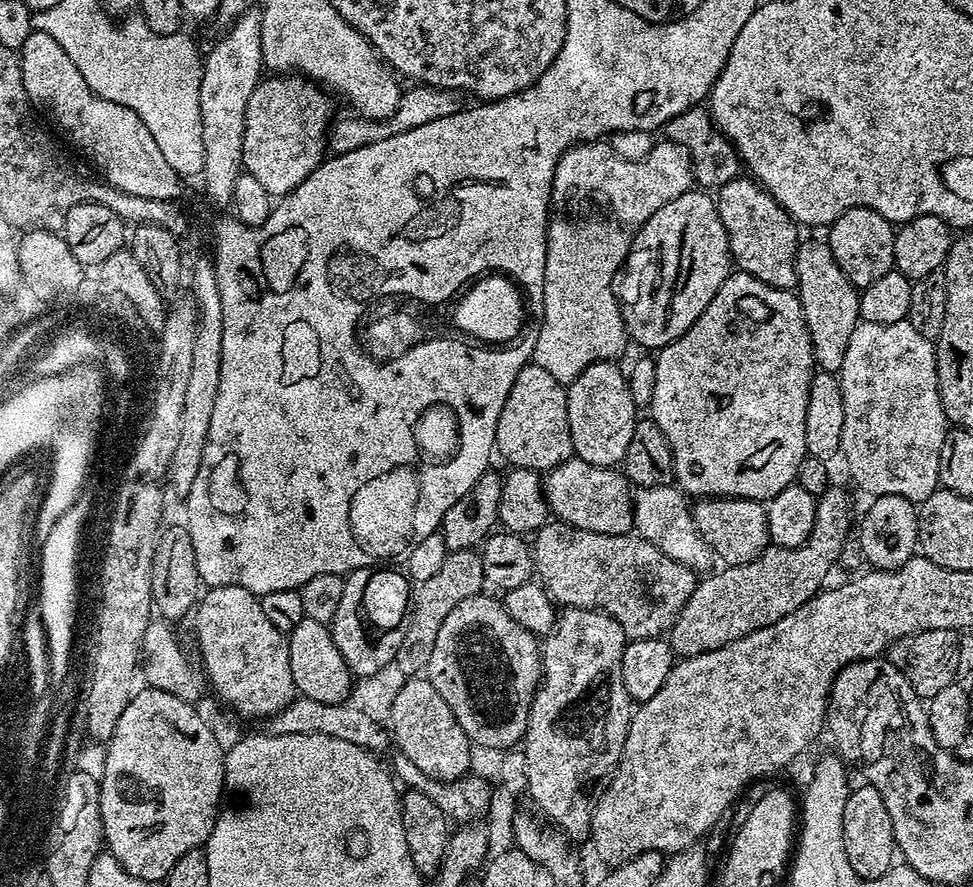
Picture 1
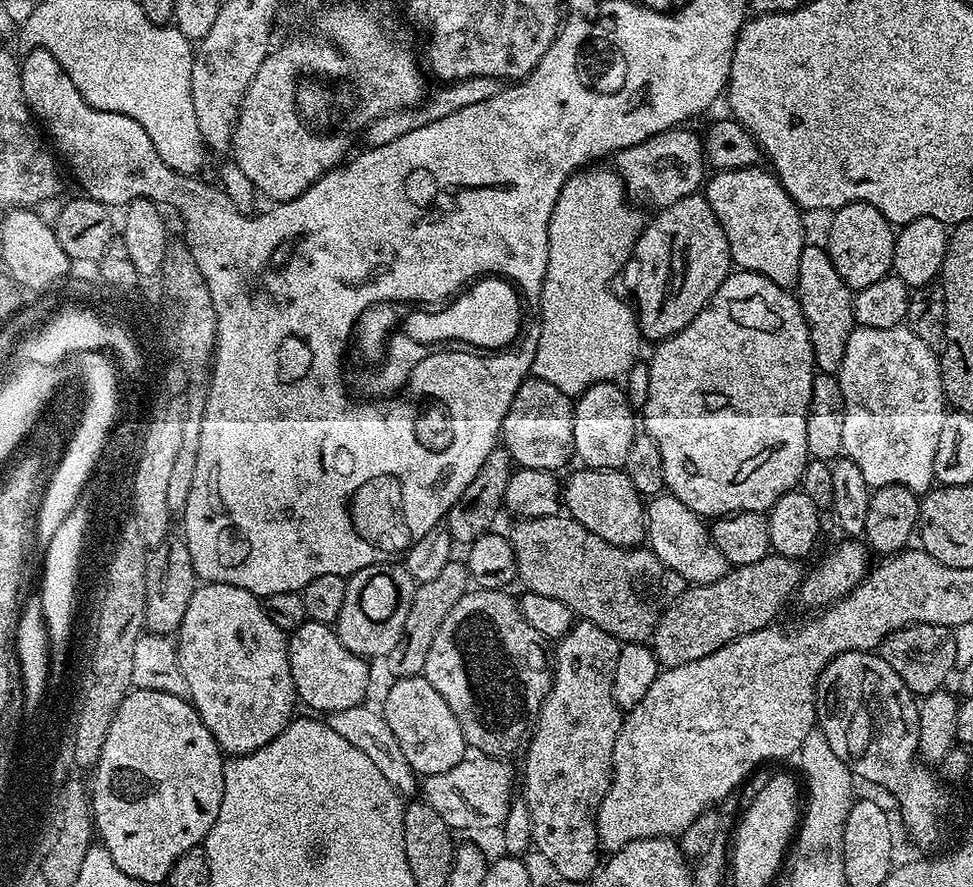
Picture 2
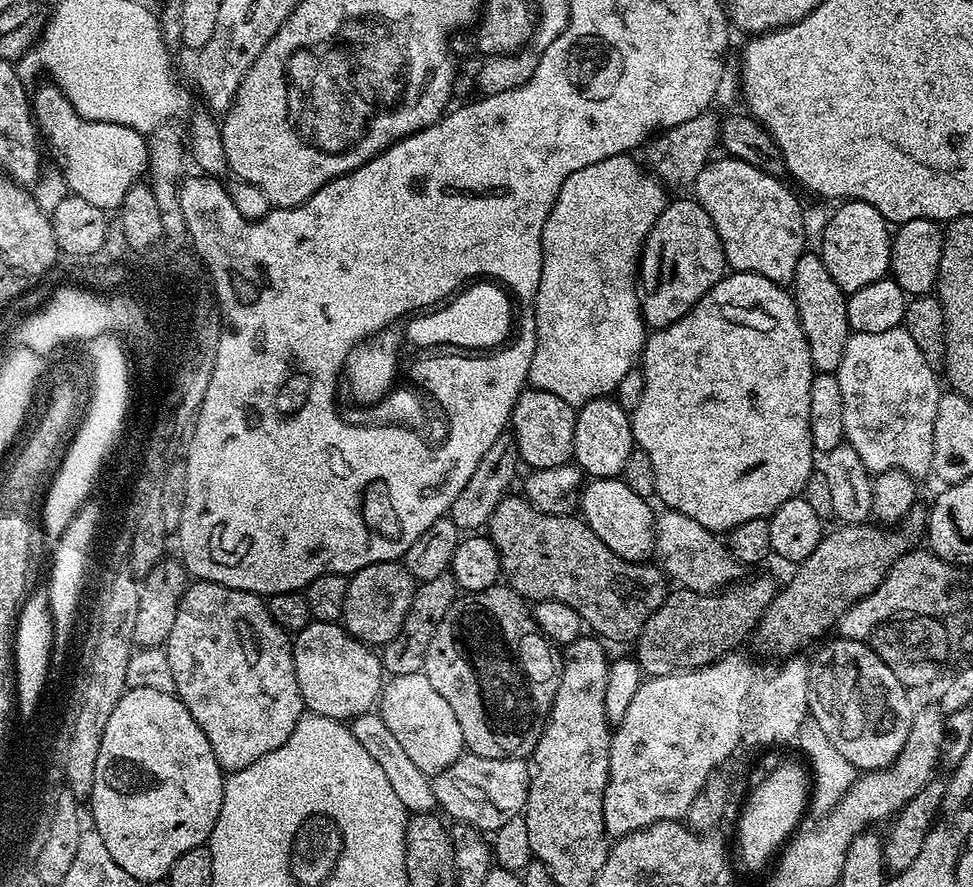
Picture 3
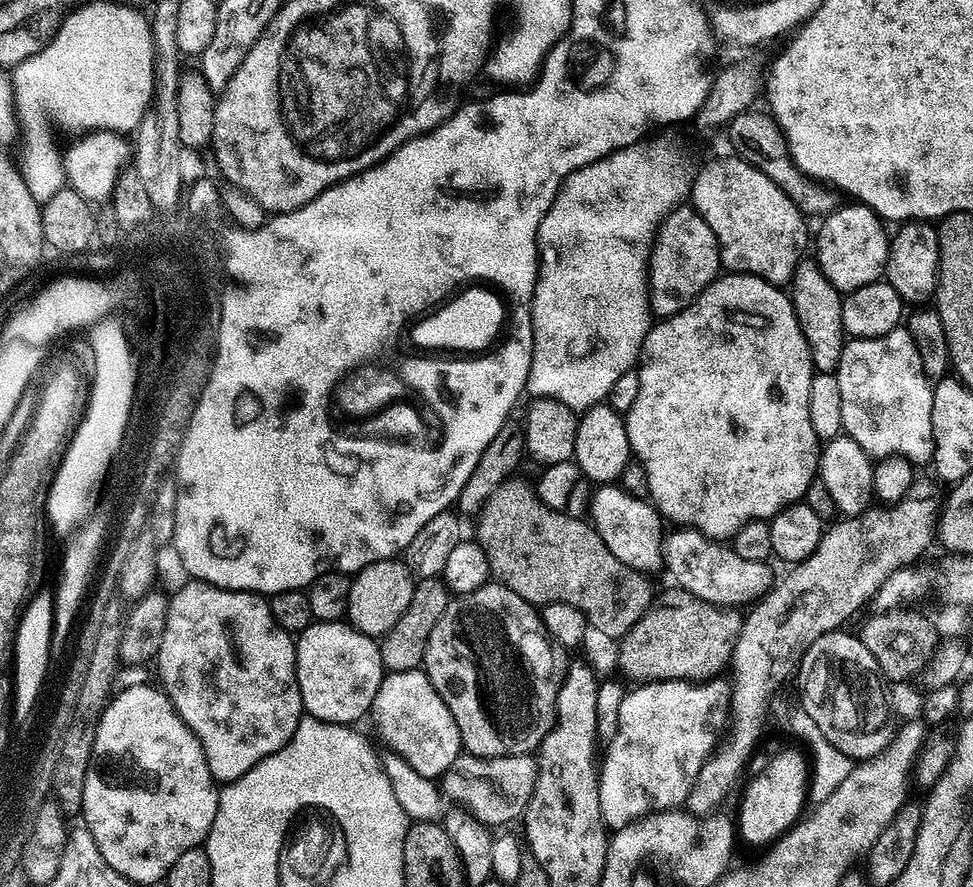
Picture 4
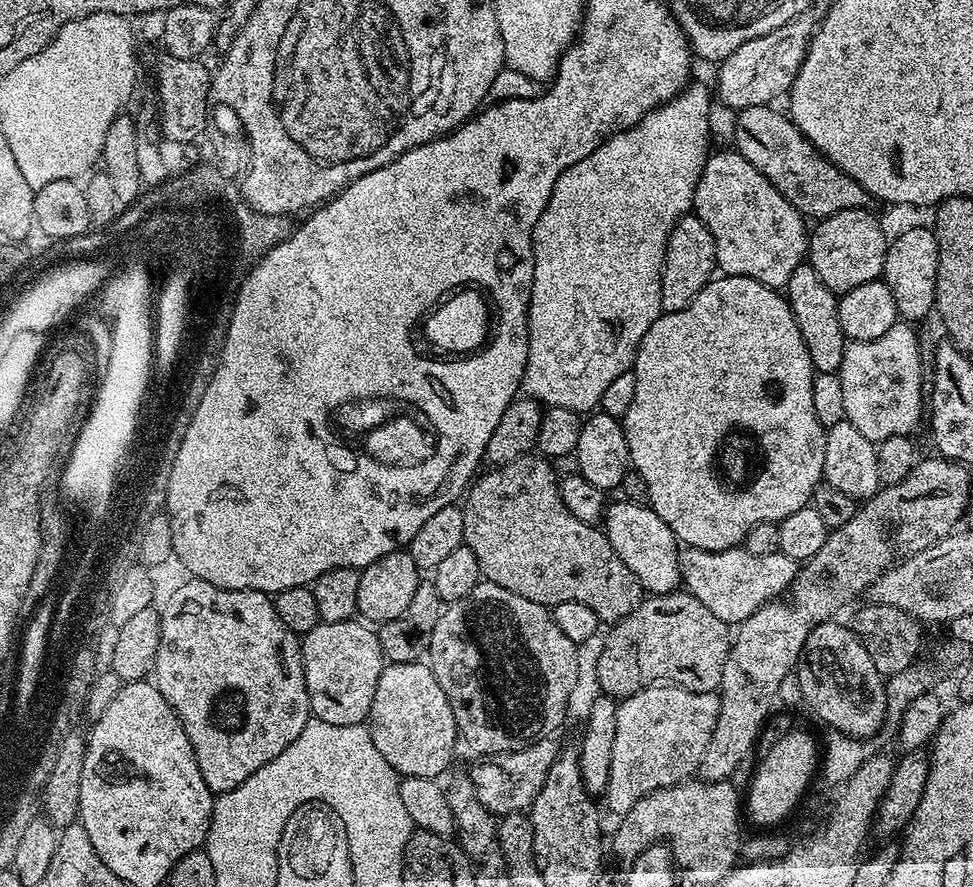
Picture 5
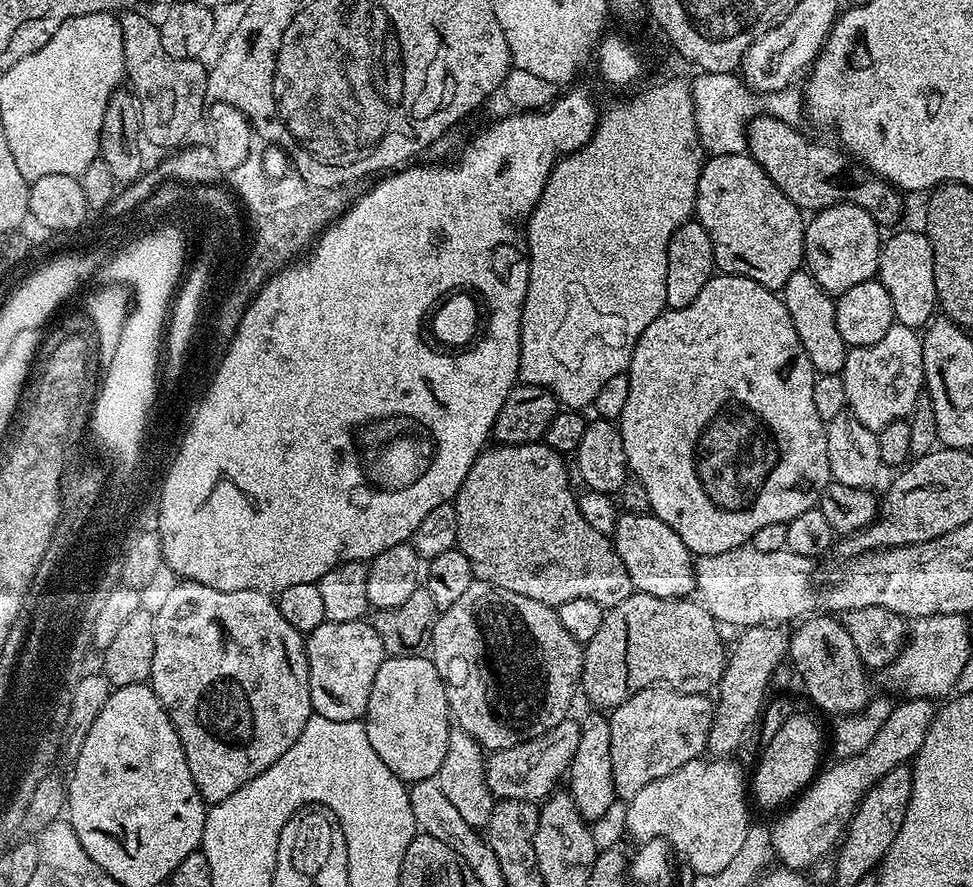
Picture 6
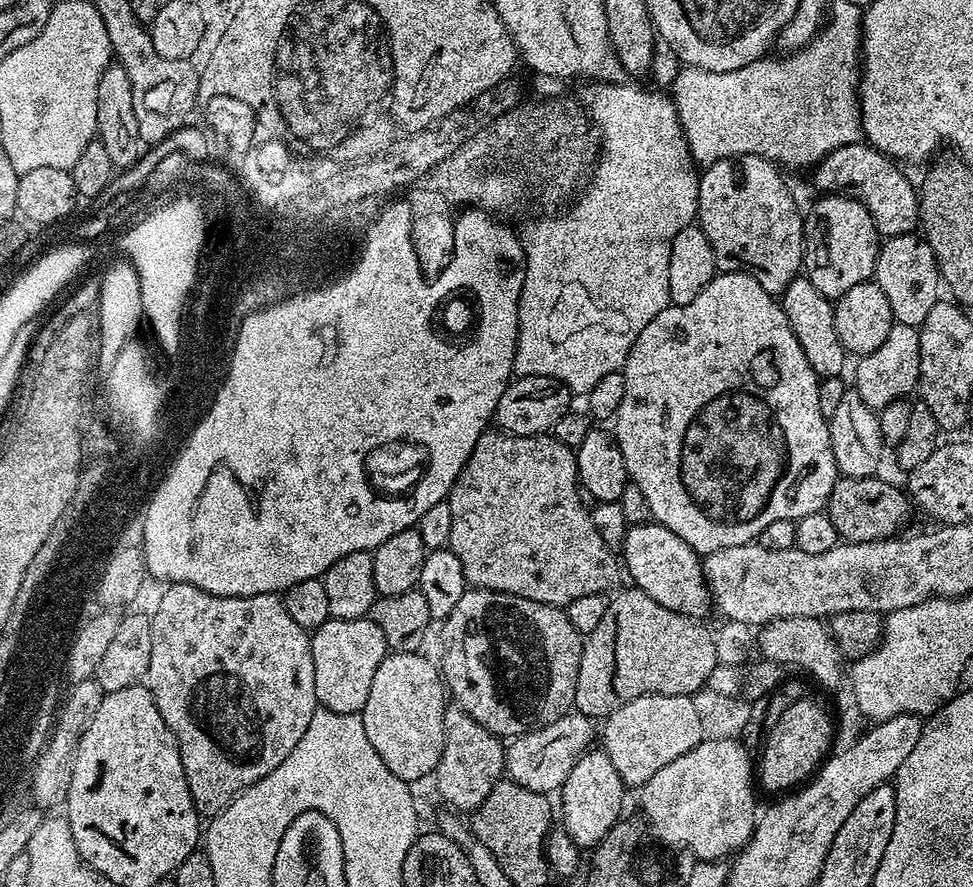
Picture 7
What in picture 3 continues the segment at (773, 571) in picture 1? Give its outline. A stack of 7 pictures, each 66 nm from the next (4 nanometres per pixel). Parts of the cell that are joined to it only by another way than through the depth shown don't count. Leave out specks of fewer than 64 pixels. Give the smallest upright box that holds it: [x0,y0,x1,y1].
[634,576,778,677]

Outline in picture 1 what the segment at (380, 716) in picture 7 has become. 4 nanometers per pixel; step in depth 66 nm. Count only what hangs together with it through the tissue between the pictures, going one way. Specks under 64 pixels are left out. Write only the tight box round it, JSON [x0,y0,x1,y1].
[386,678,473,780]

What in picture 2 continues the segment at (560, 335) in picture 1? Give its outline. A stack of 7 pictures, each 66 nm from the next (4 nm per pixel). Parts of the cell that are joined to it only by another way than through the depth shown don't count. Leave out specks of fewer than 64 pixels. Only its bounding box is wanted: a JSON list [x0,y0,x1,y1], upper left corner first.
[531,166,646,398]

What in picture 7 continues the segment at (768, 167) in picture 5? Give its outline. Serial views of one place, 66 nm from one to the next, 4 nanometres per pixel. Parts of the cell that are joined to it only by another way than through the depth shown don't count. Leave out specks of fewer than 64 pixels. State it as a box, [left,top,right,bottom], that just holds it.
[811,142,920,238]

